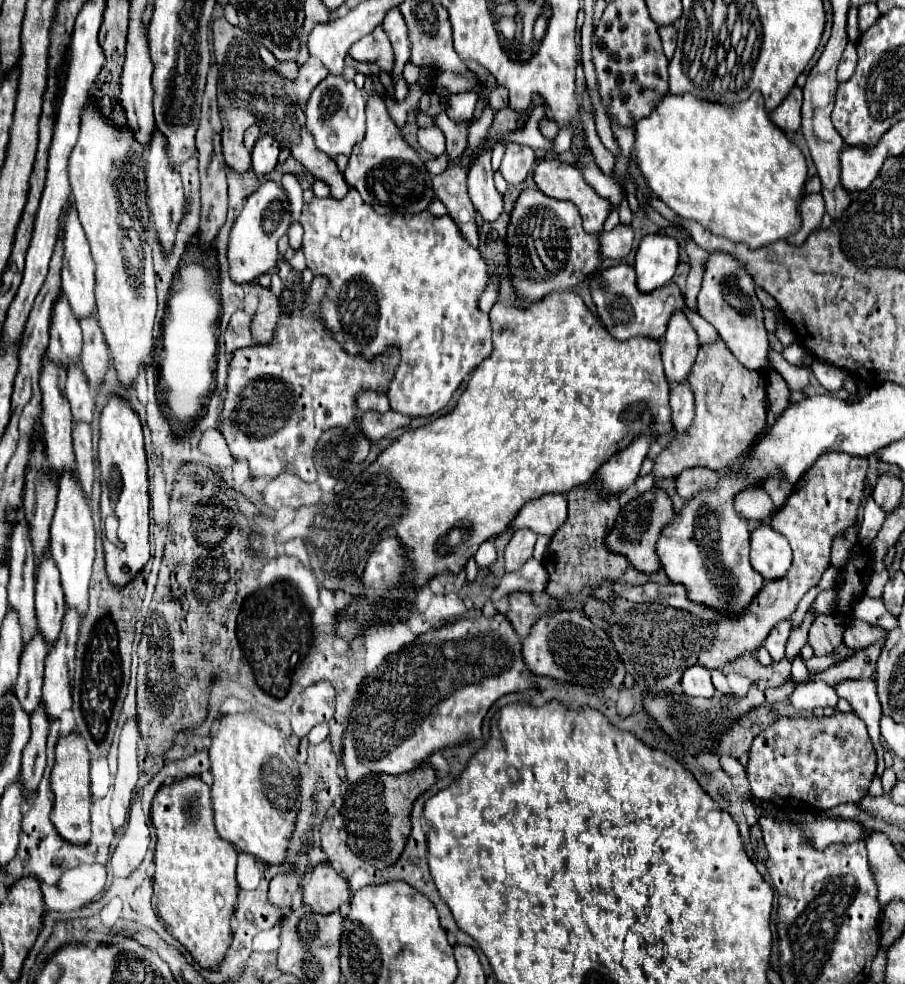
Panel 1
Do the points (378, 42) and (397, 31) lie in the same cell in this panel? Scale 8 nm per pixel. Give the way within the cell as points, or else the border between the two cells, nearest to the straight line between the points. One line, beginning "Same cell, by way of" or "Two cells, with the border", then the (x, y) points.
Two cells, with the border (381, 26), (385, 29), (386, 35), (391, 39), (391, 44), (395, 55), (395, 64), (393, 64), (392, 75)

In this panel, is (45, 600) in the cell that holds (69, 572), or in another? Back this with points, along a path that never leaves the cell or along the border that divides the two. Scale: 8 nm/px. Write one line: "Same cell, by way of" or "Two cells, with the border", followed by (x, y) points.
Two cells, with the border (49, 554), (52, 556), (60, 574), (60, 583), (67, 608)

